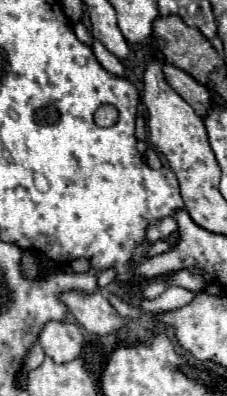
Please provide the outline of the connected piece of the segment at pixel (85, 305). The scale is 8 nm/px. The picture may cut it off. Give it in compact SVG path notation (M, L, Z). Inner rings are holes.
M64 290L58 298L74 314L74 318L92 334L106 336L116 332L122 324L122 316L100 292L84 294L80 290Z

